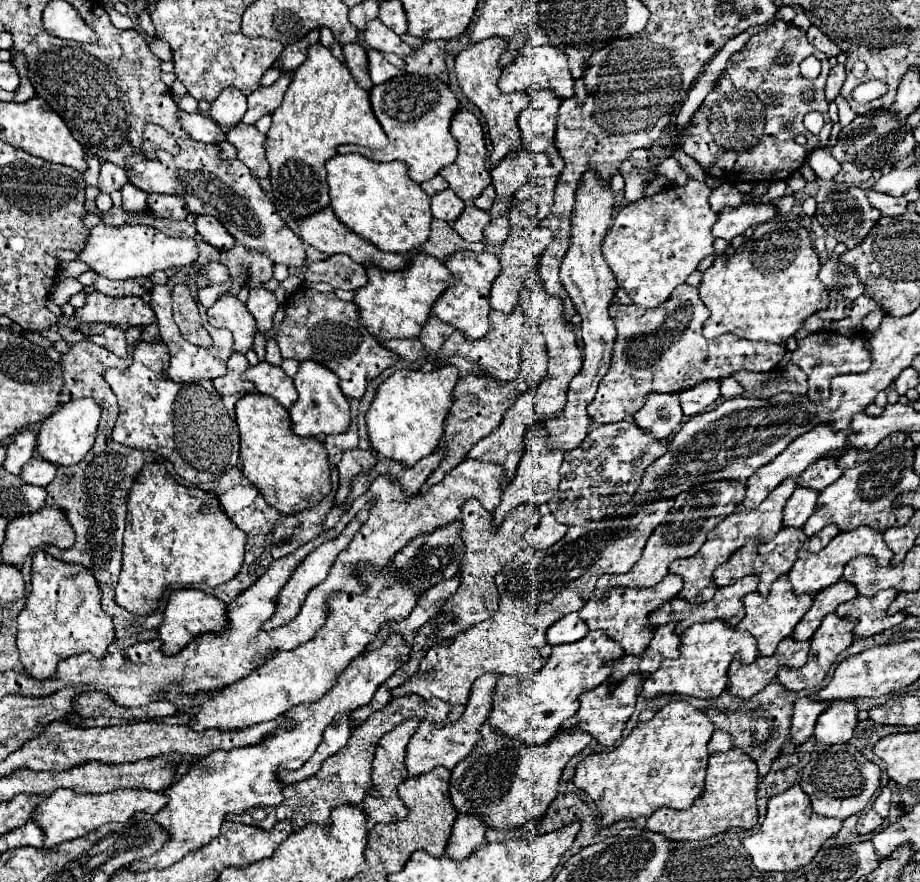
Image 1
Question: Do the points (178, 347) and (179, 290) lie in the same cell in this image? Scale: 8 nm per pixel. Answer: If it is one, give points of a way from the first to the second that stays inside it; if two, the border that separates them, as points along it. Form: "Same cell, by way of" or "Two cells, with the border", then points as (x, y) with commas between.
Two cells, with the border (188, 286), (178, 284), (173, 289), (171, 303), (174, 321), (183, 339), (186, 339), (189, 343), (206, 348)

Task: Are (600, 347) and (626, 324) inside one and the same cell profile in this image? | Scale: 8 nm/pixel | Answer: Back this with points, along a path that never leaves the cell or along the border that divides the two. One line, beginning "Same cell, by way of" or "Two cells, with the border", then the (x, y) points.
Two cells, with the border (593, 401), (597, 394), (599, 383), (608, 373), (608, 368), (611, 364), (611, 353), (616, 339), (616, 323), (609, 315), (608, 310), (615, 301)

